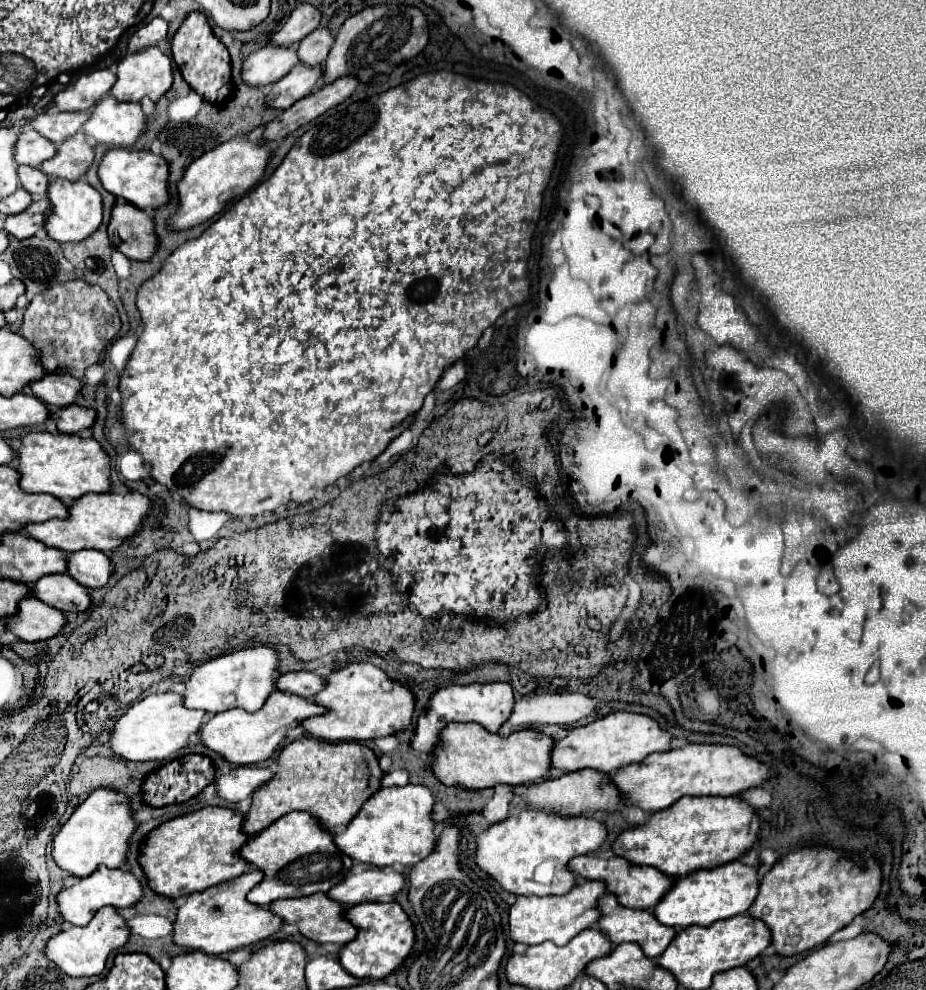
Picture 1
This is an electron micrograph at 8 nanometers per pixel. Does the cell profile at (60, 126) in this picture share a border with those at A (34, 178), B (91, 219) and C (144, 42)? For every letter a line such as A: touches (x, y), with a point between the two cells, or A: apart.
A: apart
B: apart
C: apart

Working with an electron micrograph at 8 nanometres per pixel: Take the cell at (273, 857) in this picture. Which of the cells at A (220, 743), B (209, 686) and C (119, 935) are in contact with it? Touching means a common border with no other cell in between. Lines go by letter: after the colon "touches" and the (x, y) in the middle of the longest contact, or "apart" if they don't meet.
A: apart
B: apart
C: apart

